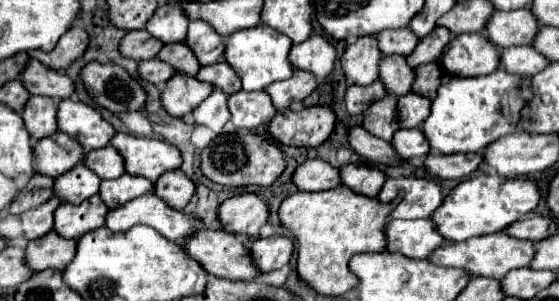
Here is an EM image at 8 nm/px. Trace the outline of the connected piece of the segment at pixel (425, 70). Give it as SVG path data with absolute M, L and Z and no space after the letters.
M436 63L420 65L416 69L416 81L412 85L412 93L418 93L432 101L436 97L436 89L440 87L440 79L442 79L440 65L436 65Z

